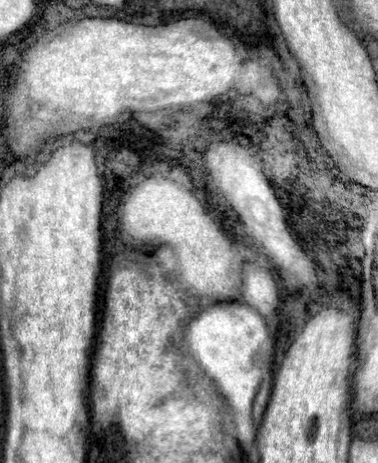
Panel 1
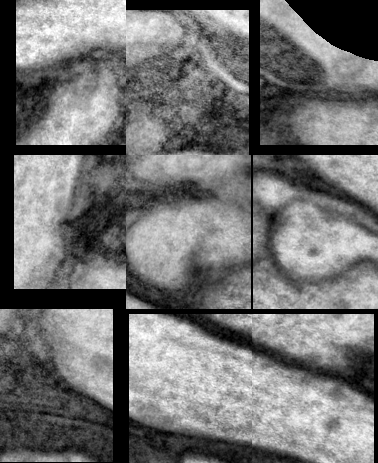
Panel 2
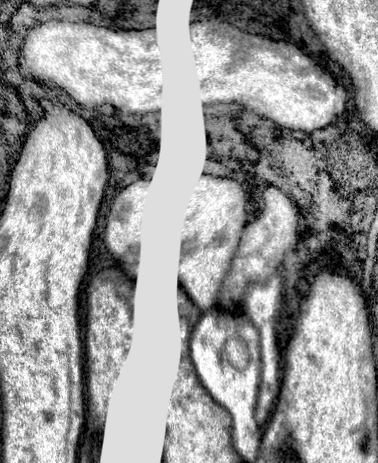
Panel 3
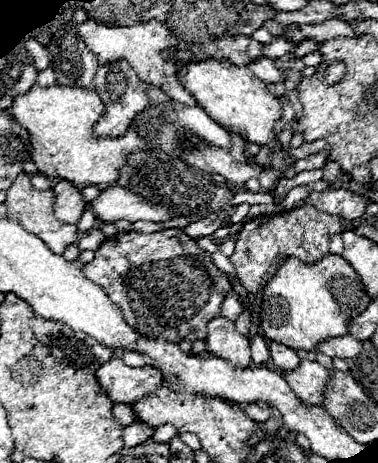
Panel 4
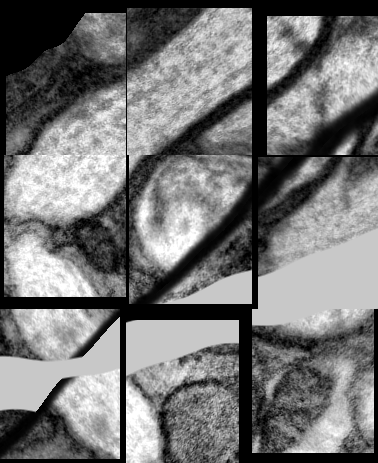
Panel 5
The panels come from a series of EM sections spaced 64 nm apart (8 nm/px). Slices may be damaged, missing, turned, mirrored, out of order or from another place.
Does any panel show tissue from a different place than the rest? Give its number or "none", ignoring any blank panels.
4

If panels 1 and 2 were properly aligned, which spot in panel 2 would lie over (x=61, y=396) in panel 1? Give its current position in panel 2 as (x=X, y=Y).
(x=301, y=401)

